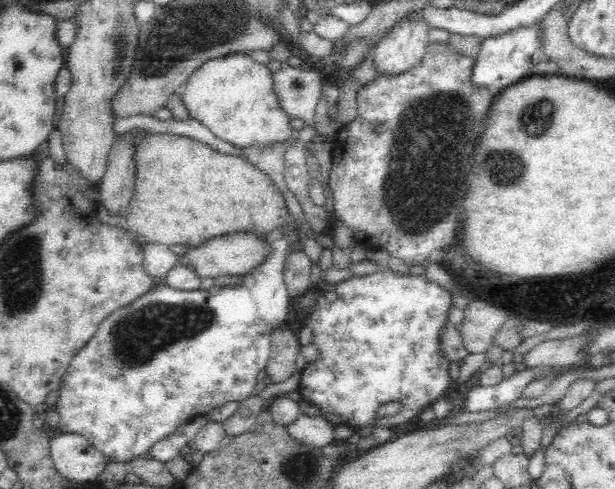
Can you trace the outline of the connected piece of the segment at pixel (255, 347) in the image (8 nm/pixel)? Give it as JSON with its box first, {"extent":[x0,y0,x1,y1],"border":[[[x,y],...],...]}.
{"extent":[53,221,298,464],"border":[[[288,221],[284,235],[273,234],[271,239],[271,245],[273,246],[266,263],[260,269],[256,269],[254,273],[244,275],[243,282],[239,284],[222,287],[214,285],[210,289],[198,288],[195,290],[178,289],[170,287],[168,284],[156,284],[148,293],[138,297],[136,301],[114,310],[114,313],[111,313],[104,321],[101,321],[96,330],[96,335],[90,339],[90,343],[84,349],[78,351],[78,355],[72,359],[70,367],[62,376],[59,387],[60,399],[58,399],[56,407],[53,408],[53,411],[58,416],[56,431],[82,435],[96,449],[99,449],[110,462],[116,461],[129,464],[134,458],[147,456],[154,444],[174,433],[178,426],[194,419],[196,415],[206,415],[206,413],[223,406],[227,402],[242,402],[253,396],[256,377],[258,377],[260,371],[265,369],[270,357],[270,334],[286,319],[286,313],[288,313],[290,296],[282,275],[286,255],[292,251],[292,241],[298,240],[298,232],[296,232],[294,224]]]}

